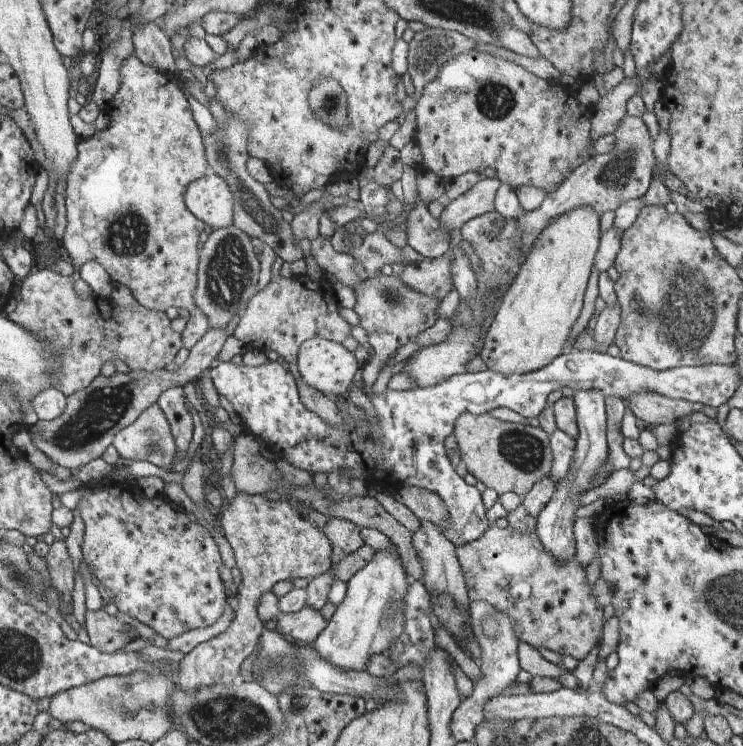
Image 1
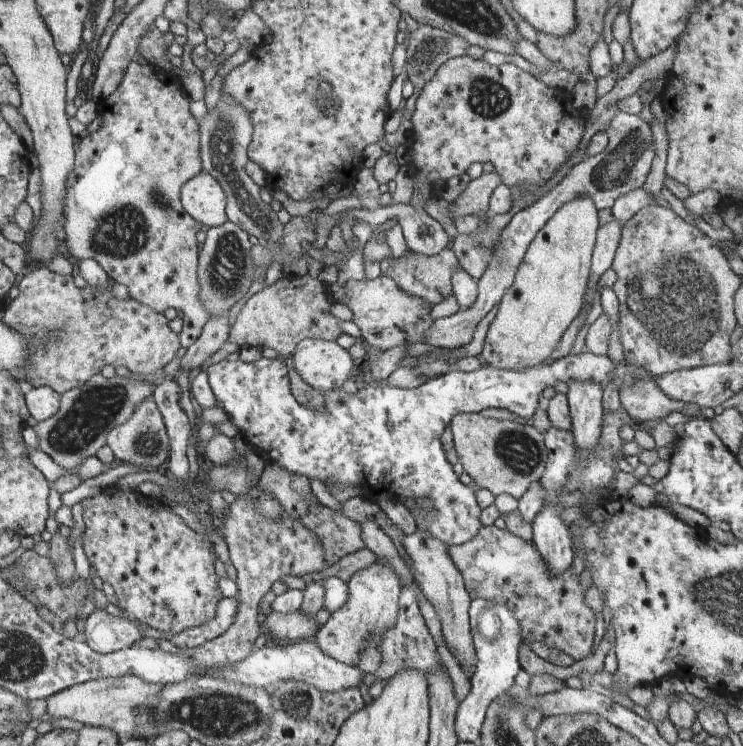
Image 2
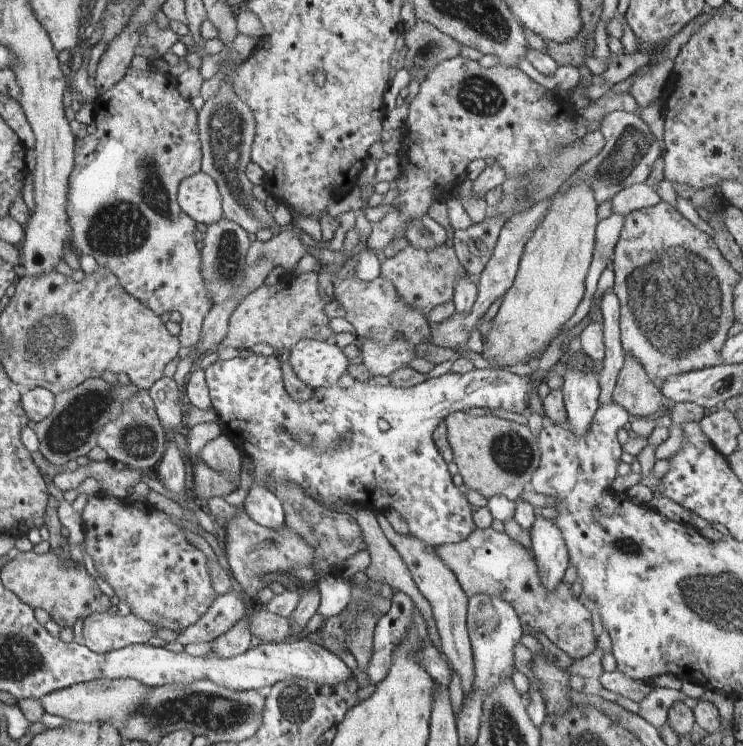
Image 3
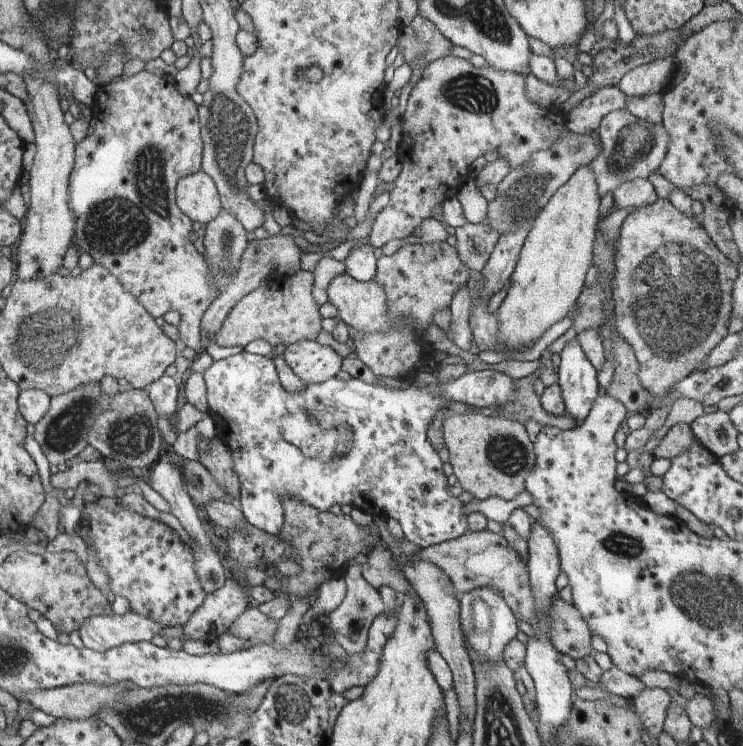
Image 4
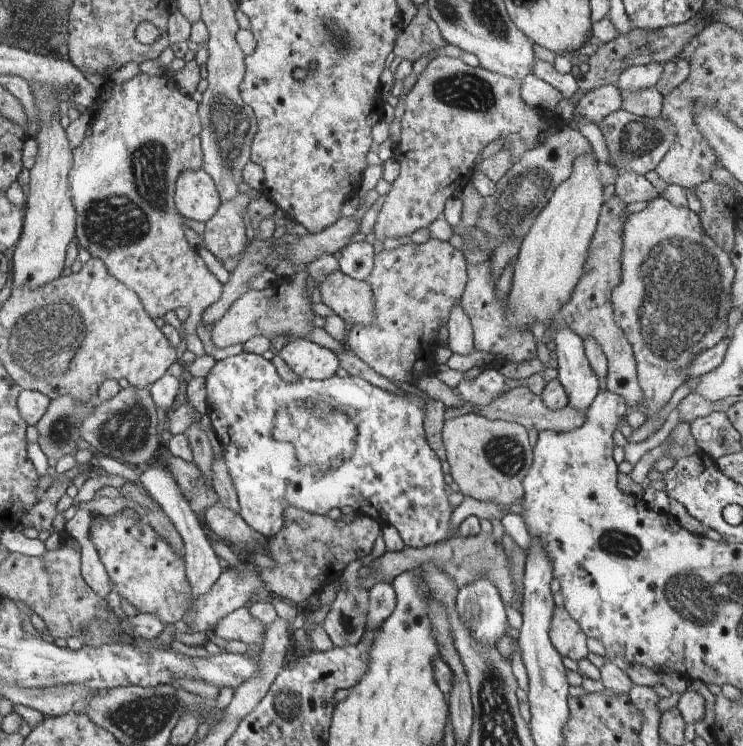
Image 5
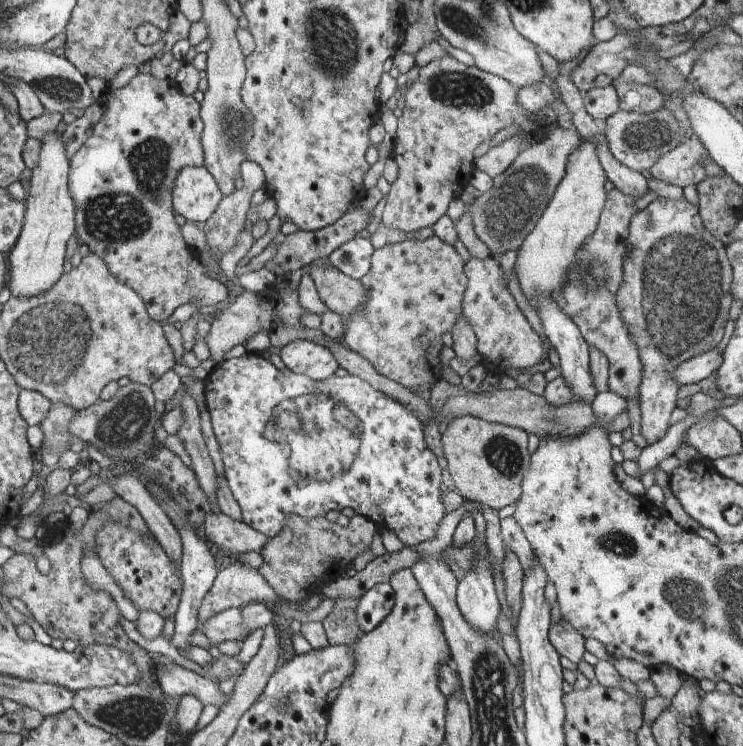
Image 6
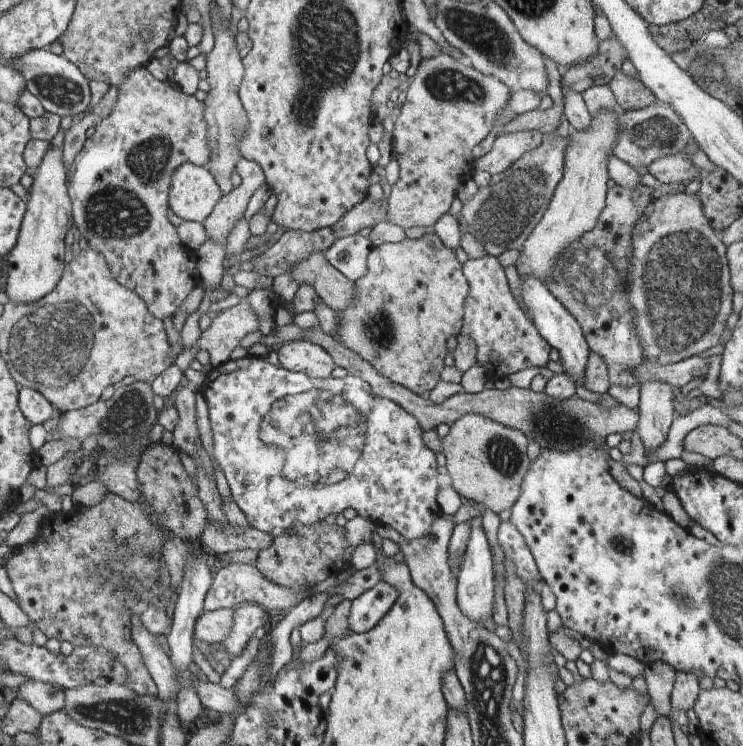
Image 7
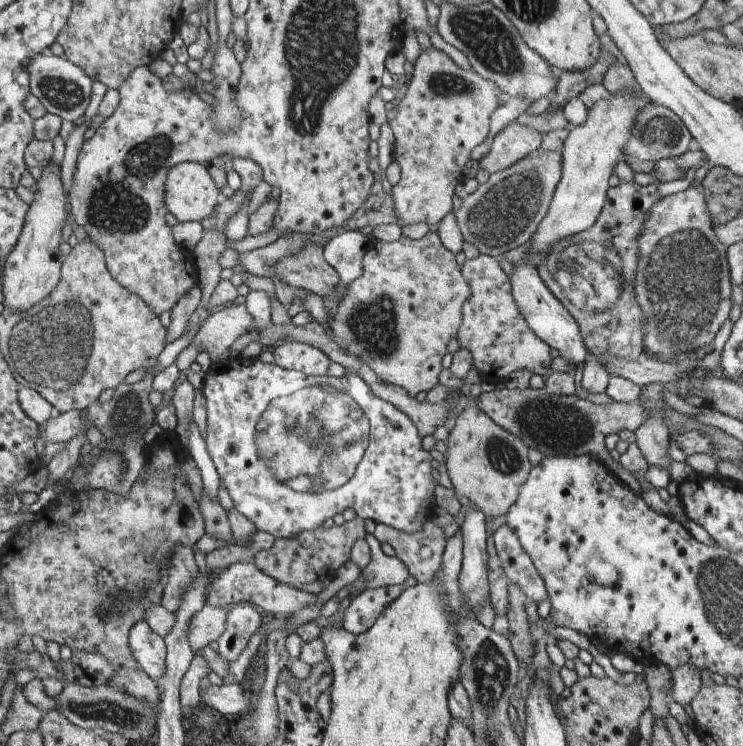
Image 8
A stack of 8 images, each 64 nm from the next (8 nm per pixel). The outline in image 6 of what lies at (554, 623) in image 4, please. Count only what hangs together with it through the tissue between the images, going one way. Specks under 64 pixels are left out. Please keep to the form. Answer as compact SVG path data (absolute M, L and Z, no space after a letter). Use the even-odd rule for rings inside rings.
M562 618L559 622L552 624L551 641L552 646L559 651L560 656L566 656L572 662L582 661L582 654L586 652L584 648L583 634L576 630L566 619Z

